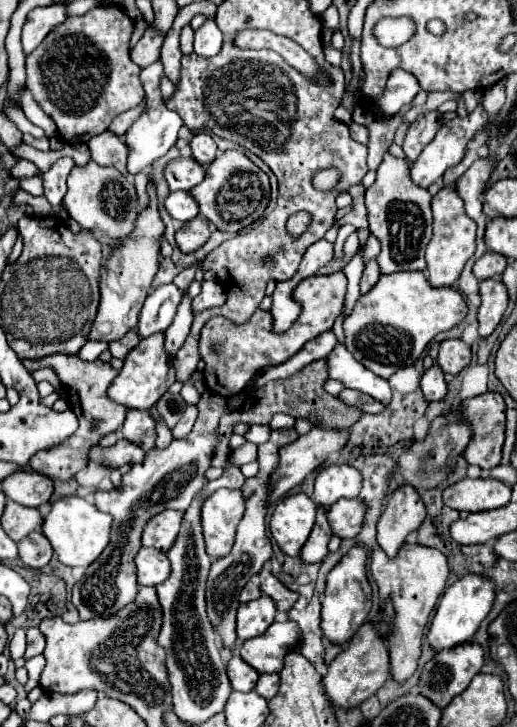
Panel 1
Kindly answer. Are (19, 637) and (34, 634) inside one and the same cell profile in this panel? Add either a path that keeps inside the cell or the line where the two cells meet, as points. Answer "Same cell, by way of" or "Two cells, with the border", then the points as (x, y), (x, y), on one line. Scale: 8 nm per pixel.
Two cells, with the border (14, 657), (24, 656), (24, 653), (26, 652), (27, 639), (25, 630)

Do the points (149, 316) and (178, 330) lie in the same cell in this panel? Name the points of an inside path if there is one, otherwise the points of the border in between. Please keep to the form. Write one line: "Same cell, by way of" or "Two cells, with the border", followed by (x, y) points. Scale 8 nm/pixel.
Two cells, with the border (164, 333), (174, 322), (174, 317), (182, 299), (185, 296), (191, 298)

